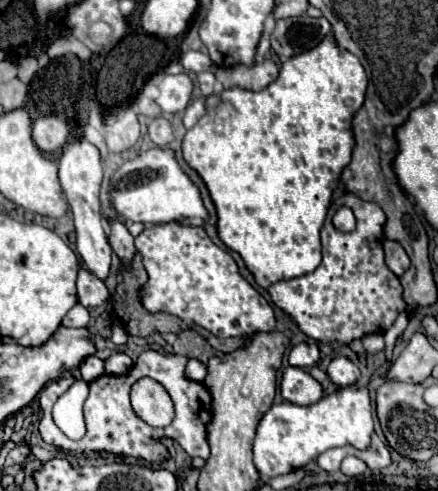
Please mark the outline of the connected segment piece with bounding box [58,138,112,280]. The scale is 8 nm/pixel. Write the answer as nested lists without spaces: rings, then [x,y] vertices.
[[[72,140],[64,146],[62,158],[58,160],[60,172],[58,178],[62,182],[62,188],[66,192],[68,204],[74,214],[74,228],[76,228],[76,248],[90,272],[94,272],[100,280],[106,280],[110,272],[110,258],[112,258],[112,248],[108,244],[108,238],[102,228],[102,214],[100,214],[100,184],[102,184],[102,160],[100,152],[94,144],[88,140]]]

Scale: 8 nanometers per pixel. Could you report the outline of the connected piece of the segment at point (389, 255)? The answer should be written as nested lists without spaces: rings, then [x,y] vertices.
[[[384,240],[384,258],[386,258],[386,266],[396,274],[402,276],[408,268],[410,268],[410,258],[404,252],[404,248],[398,242],[392,240]]]

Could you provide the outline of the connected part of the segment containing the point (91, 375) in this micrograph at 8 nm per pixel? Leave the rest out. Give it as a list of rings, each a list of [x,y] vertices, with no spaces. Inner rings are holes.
[[[88,356],[88,358],[80,364],[82,380],[84,380],[84,382],[92,382],[96,376],[102,374],[100,368],[104,368],[104,362],[102,362],[100,358],[96,358],[96,356]],[[96,368],[98,368],[98,372],[96,372]]]

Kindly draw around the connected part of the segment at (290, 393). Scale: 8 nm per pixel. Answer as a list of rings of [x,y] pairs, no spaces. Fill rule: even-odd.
[[[288,366],[282,376],[280,394],[288,402],[308,406],[308,404],[316,404],[316,400],[322,398],[322,386],[306,370]]]

